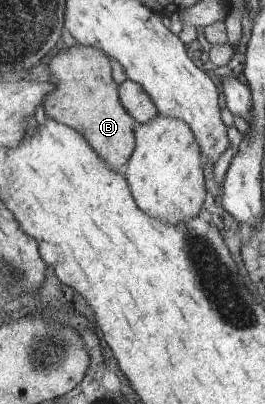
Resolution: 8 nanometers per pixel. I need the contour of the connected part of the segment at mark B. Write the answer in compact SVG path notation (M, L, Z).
M76 43L71 48L64 48L53 57L49 63L49 73L51 81L55 84L55 89L51 91L43 103L46 117L57 119L57 121L68 125L79 131L87 141L93 145L93 149L107 161L107 165L115 171L124 171L135 151L135 118L127 111L120 97L120 85L115 83L111 77L111 61L107 53L103 53L97 47L81 45Z

